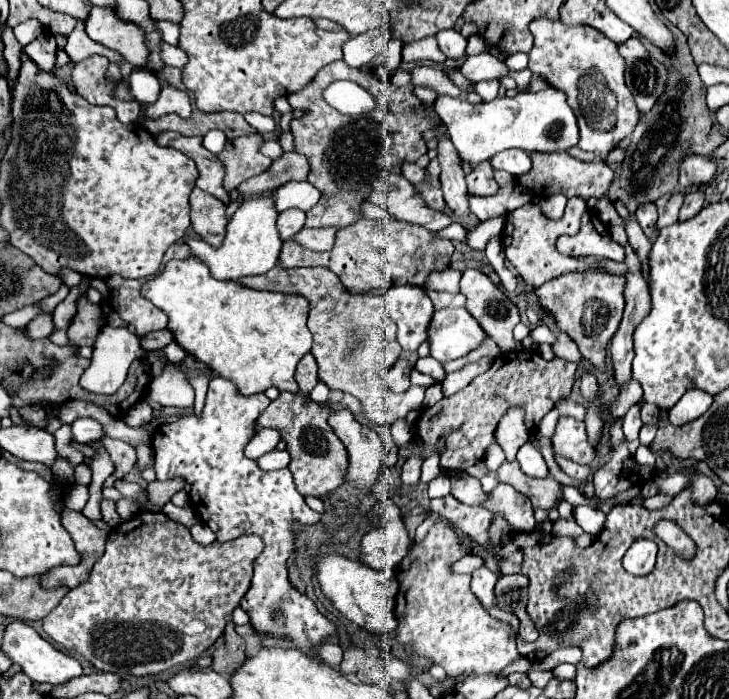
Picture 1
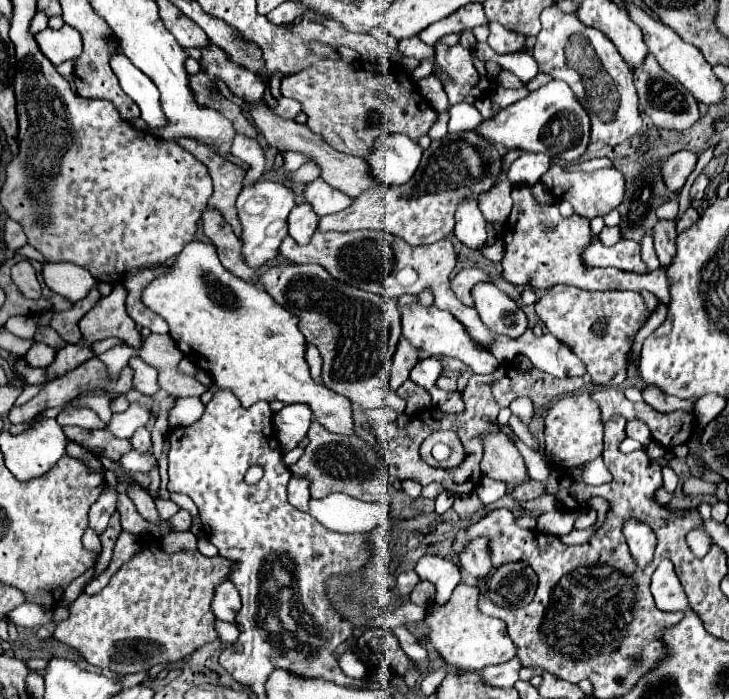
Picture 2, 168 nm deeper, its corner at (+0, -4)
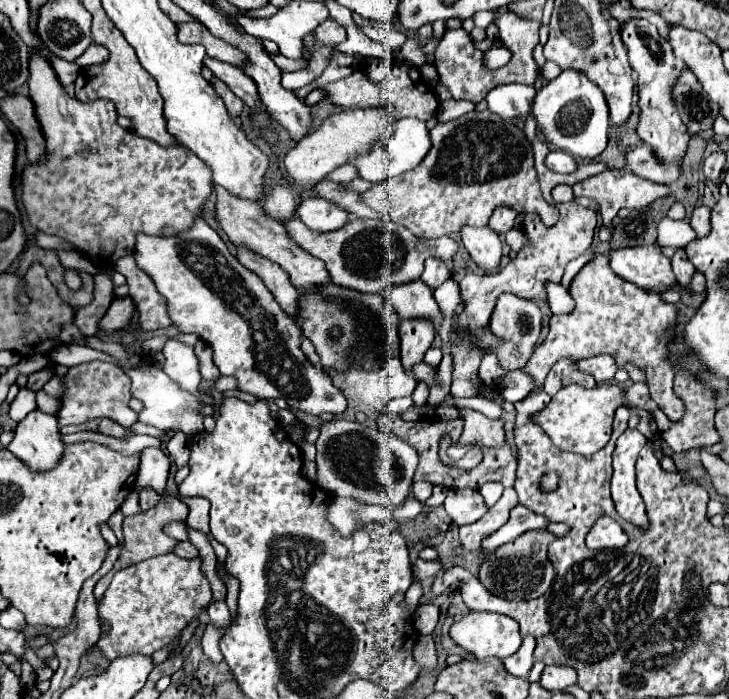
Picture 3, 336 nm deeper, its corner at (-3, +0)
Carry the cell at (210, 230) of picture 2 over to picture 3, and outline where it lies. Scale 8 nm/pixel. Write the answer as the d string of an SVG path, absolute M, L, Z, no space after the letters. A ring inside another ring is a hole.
M236 245L236 259L244 267L248 267L260 275L260 279L264 281L268 291L274 295L274 299L280 303L280 307L292 319L298 317L298 303L296 303L298 291L292 287L288 273L278 263L272 263L270 259L264 259L262 255L248 251L248 247L244 247L244 245Z

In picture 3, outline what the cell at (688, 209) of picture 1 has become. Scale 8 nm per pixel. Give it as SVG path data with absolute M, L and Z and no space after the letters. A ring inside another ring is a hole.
M696 207L690 217L690 227L696 231L698 237L704 237L710 231L710 209L708 207Z

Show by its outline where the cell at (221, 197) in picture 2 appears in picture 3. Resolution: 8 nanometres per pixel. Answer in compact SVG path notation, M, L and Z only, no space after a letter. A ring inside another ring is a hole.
M214 185L214 191L218 195L216 219L232 243L236 243L236 245L244 243L254 253L264 255L270 261L276 261L290 275L290 281L294 287L310 287L314 283L328 283L330 281L330 275L328 275L324 263L320 263L320 259L308 255L304 249L296 247L296 243L292 243L292 237L288 235L286 227L278 221L266 219L254 201L240 199L240 197L232 195L230 191L224 191L224 187L220 187L220 185Z

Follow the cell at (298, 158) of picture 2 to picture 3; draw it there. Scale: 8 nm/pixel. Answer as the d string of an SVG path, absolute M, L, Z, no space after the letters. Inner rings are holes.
M406 117L396 121L380 139L376 139L370 151L366 151L364 155L358 155L350 163L358 169L358 177L370 183L382 183L384 179L402 175L404 171L410 171L412 167L416 167L426 157L428 151L430 151L430 135L428 135L426 123Z

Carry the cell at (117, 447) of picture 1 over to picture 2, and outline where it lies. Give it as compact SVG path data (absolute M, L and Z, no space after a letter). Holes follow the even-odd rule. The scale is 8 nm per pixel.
M65 427L63 429L65 435L73 441L77 441L79 445L83 447L89 447L89 449L95 449L95 451L101 451L105 457L111 457L115 461L119 461L119 457L127 451L131 451L131 443L129 439L121 439L121 437L115 437L111 431L107 429L83 429L83 427Z

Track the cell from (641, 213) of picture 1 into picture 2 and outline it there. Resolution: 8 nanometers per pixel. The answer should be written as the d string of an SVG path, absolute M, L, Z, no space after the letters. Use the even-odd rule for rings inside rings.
M659 221L657 229L653 233L655 239L655 251L661 261L661 267L669 267L675 259L675 221Z

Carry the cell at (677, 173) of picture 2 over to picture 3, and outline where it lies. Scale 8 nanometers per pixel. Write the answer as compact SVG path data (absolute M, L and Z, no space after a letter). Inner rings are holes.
M646 143L636 147L632 153L628 153L626 159L628 159L628 169L632 173L636 173L638 177L644 177L648 181L662 183L662 185L670 185L670 183L678 181L682 175L680 163L672 163L672 167L664 167L664 163L660 163L660 159L656 159L656 155L652 155L652 147L648 147Z

